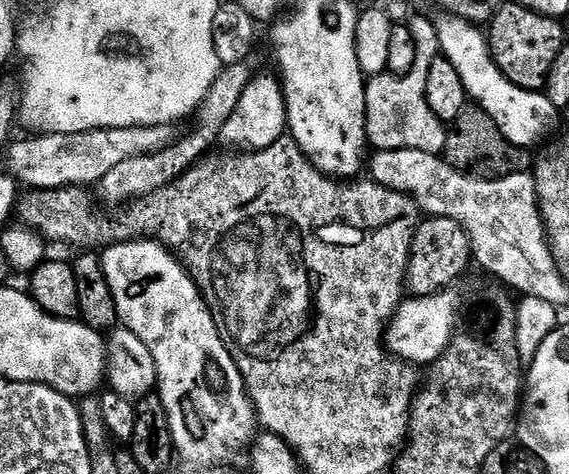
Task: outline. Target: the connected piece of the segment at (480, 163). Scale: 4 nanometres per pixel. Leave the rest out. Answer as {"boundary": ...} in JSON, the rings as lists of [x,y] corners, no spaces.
{"boundary":[[[475,104],[465,106],[462,113],[450,124],[442,157],[454,169],[470,174],[473,178],[505,178],[511,174],[526,174],[534,166],[533,155],[523,146],[510,144],[510,140],[502,136],[498,124],[494,124],[488,113]]]}

